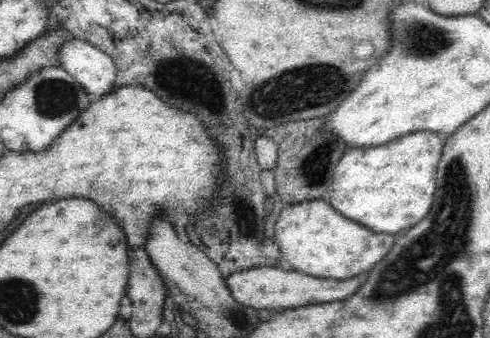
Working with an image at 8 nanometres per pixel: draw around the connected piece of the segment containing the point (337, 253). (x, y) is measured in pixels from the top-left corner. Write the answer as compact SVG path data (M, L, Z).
M325 199L284 204L274 225L274 245L286 267L316 278L341 280L370 271L394 245L392 234L376 235L358 223L344 219Z

